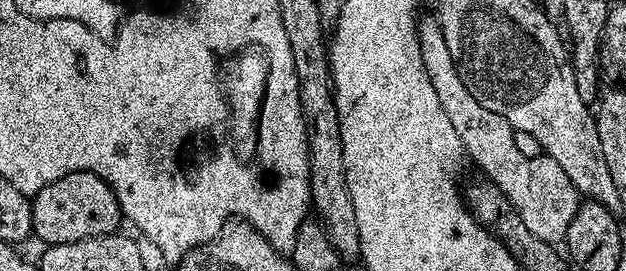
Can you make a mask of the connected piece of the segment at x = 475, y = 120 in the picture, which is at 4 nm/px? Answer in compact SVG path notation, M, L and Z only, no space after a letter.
M421 18L416 36L420 42L426 77L430 77L430 85L434 85L434 93L438 93L442 110L446 112L446 117L450 117L450 125L454 125L454 133L458 133L467 158L471 162L473 159L485 171L481 172L488 182L493 183L507 197L534 237L543 243L559 244L566 229L570 229L570 221L574 221L574 213L578 213L582 202L582 196L570 177L562 173L562 165L543 153L538 157L522 157L522 153L518 153L518 148L514 146L514 131L508 120L486 109L486 105L482 105L482 101L478 101L478 97L466 89L436 18Z

